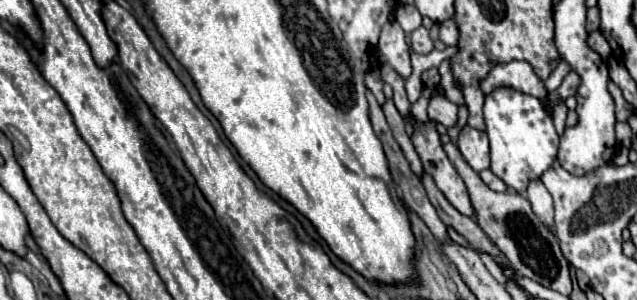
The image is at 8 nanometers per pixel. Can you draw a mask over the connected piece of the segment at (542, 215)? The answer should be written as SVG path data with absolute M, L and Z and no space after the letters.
M532 180L526 190L526 198L534 210L534 214L540 218L544 226L548 226L554 232L554 206L548 190L540 180Z

